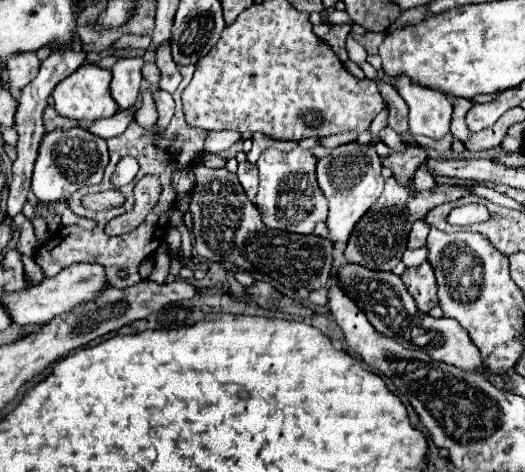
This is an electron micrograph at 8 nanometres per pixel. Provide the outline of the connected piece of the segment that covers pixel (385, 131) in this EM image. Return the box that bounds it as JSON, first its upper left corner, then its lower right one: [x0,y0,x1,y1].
[378,128,406,152]

